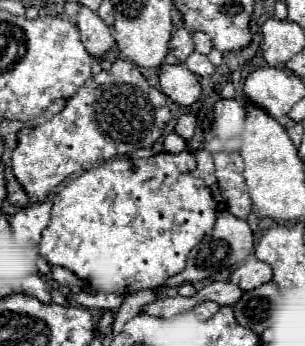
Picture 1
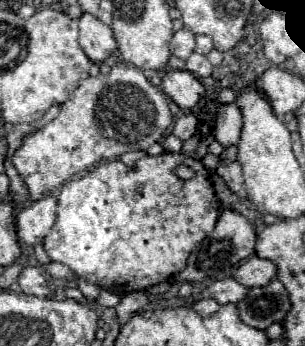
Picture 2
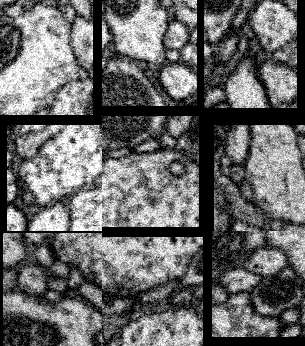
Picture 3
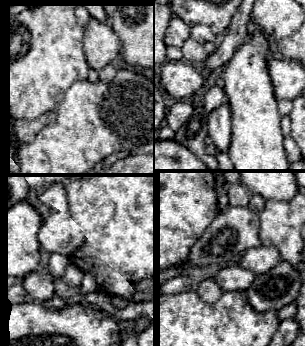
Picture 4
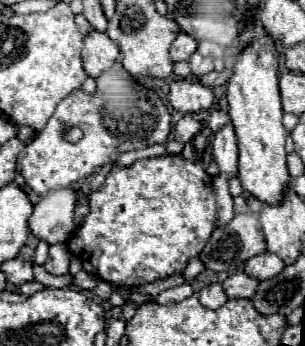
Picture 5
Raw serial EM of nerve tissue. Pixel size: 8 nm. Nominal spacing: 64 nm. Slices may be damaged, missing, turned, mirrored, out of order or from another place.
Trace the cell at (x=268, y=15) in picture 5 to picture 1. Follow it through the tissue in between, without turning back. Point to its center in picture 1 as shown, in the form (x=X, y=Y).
(x=282, y=40)

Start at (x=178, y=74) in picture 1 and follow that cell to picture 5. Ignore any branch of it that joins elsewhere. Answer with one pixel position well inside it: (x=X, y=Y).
(x=186, y=95)

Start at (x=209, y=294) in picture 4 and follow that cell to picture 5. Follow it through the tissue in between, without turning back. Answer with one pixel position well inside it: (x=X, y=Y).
(x=213, y=297)

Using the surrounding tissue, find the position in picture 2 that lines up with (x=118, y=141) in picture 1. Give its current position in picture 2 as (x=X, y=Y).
(x=118, y=141)

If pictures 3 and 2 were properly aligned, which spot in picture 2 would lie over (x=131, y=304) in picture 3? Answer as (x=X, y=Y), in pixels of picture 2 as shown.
(x=131, y=299)

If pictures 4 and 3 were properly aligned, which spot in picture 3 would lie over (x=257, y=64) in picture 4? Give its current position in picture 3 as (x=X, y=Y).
(x=254, y=70)

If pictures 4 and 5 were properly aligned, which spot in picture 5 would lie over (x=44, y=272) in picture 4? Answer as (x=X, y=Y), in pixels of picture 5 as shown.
(x=29, y=259)

